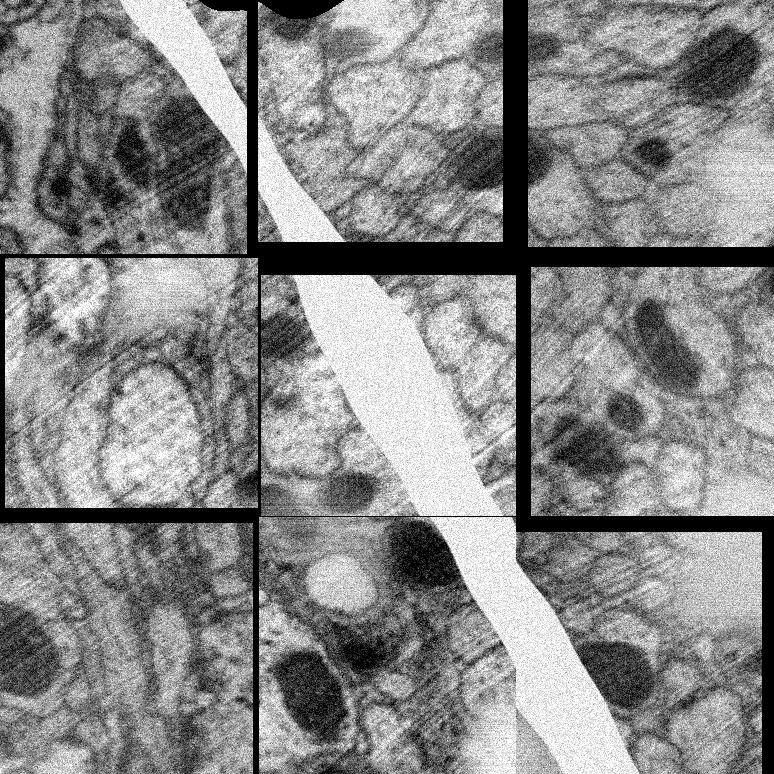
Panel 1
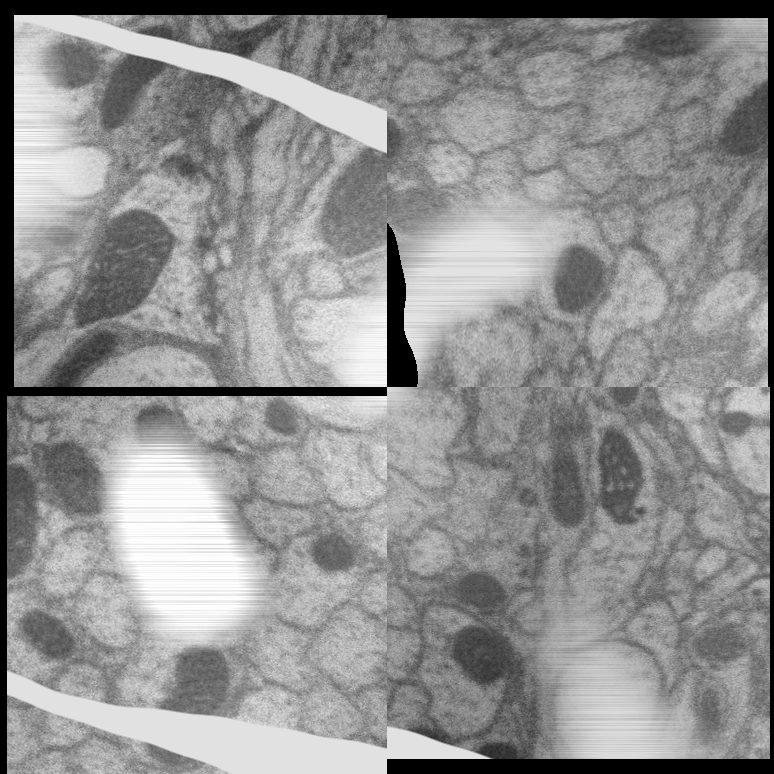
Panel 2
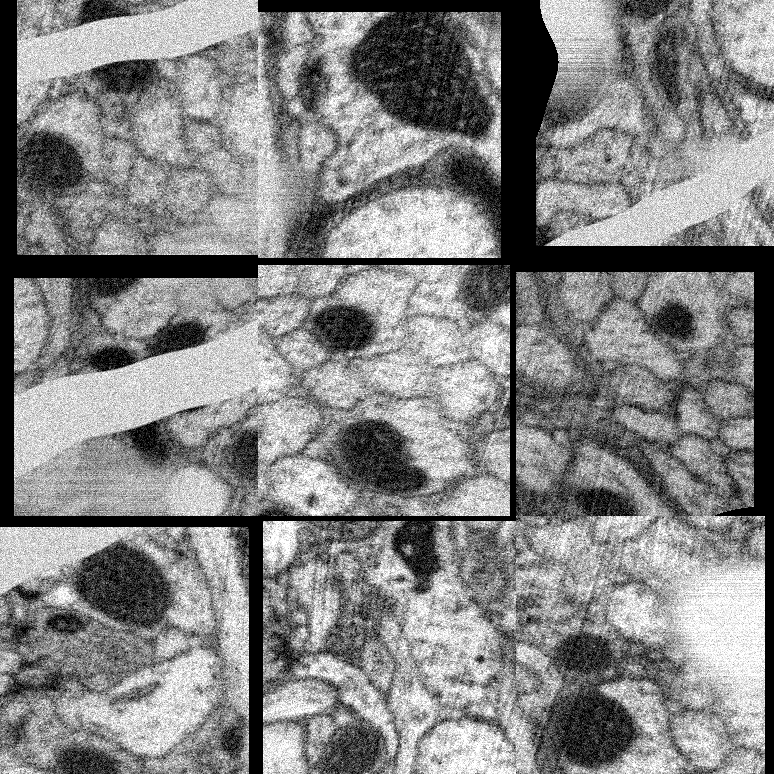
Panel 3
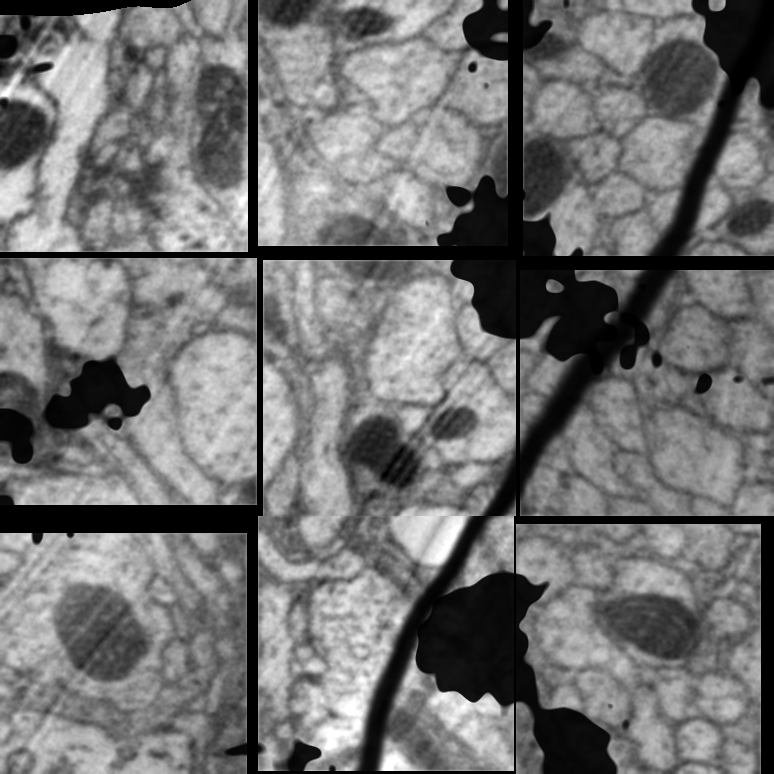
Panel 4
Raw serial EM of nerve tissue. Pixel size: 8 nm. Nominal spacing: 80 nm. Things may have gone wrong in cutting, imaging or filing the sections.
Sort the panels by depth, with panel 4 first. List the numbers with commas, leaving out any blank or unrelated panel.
4, 1, 2, 3

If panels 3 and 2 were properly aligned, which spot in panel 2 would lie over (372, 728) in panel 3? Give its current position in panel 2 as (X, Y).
(699, 629)

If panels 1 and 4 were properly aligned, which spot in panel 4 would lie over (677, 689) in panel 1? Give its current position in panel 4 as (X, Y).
(732, 632)

